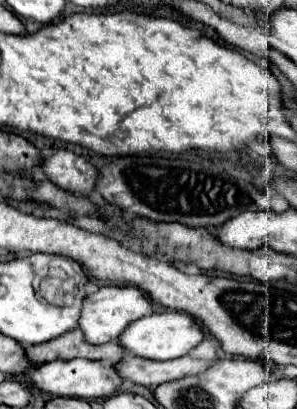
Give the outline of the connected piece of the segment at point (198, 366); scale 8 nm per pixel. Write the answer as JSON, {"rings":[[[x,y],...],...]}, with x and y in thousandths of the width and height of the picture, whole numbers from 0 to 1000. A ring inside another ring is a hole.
{"rings":[[[418,866],[411,880],[377,900],[397,910],[397,919],[411,919],[411,929],[438,929],[492,949],[525,949],[532,939],[566,929],[599,929],[633,914],[673,914],[700,900],[700,890],[707,890],[700,880],[653,880],[633,870],[525,885],[525,880]]]}

